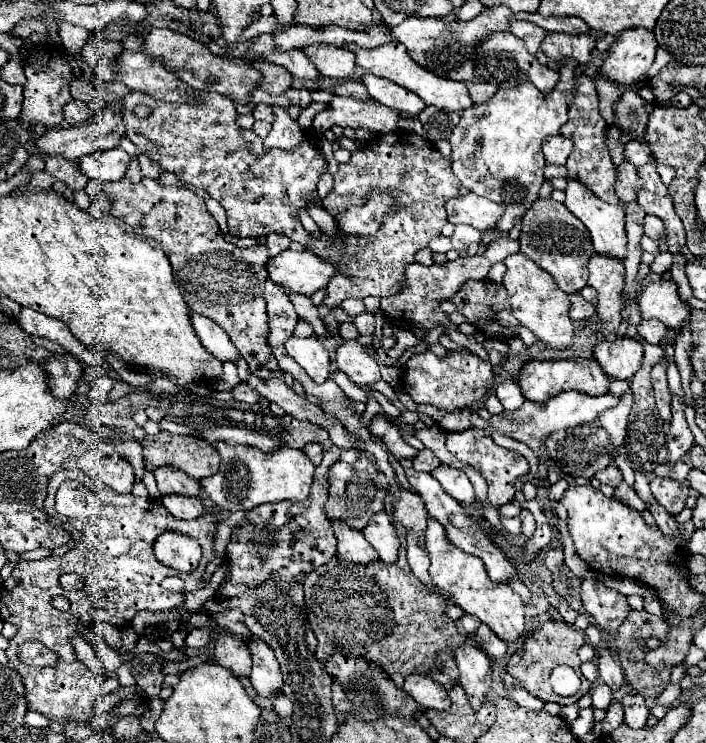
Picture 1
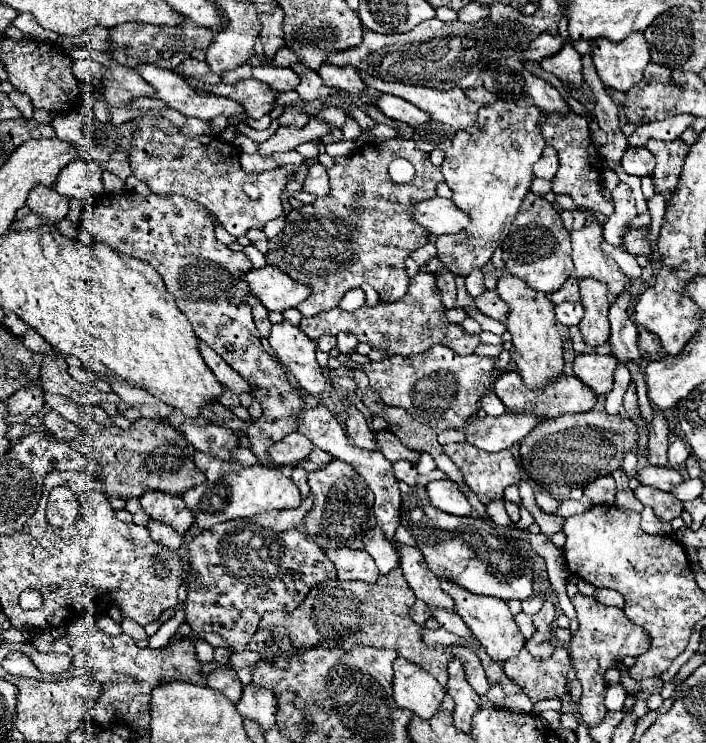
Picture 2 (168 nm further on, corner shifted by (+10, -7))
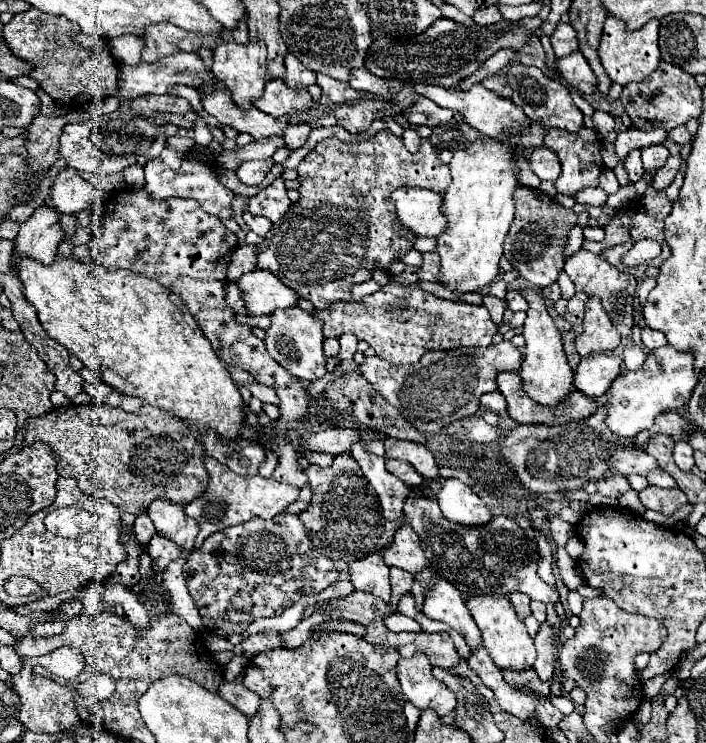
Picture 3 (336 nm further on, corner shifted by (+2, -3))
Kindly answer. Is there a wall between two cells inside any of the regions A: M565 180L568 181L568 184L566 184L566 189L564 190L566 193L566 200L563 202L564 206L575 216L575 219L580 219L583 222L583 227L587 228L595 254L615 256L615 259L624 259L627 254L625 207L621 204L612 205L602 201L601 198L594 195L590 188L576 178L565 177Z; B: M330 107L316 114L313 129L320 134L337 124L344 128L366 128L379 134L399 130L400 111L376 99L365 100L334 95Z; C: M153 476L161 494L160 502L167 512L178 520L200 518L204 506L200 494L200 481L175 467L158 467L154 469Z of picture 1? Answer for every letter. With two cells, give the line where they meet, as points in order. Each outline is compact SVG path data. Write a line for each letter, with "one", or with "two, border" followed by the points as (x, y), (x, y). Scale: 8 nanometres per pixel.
A: one
B: one
C: two, border (161, 495), (182, 494), (198, 496)

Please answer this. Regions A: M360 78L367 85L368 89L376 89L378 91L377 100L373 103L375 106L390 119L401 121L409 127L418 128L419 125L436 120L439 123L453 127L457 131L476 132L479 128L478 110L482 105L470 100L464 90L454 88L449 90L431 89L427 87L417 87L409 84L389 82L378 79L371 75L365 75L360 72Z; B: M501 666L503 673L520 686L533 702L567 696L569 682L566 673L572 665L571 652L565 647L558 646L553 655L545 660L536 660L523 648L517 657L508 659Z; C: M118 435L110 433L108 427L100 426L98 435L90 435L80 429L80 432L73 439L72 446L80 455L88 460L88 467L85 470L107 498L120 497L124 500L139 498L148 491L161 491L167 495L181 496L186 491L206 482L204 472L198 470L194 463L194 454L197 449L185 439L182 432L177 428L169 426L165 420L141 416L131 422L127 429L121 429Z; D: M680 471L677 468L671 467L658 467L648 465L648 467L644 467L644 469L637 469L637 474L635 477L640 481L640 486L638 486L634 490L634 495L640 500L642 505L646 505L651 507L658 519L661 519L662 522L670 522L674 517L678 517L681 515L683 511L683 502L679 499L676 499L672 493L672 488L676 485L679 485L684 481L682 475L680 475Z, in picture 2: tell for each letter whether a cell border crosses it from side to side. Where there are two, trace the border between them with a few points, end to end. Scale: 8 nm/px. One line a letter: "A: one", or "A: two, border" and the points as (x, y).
A: two, border (378, 95), (387, 93), (400, 96), (421, 108), (431, 119)
B: one
C: one
D: two, border (641, 484), (654, 486), (668, 492)

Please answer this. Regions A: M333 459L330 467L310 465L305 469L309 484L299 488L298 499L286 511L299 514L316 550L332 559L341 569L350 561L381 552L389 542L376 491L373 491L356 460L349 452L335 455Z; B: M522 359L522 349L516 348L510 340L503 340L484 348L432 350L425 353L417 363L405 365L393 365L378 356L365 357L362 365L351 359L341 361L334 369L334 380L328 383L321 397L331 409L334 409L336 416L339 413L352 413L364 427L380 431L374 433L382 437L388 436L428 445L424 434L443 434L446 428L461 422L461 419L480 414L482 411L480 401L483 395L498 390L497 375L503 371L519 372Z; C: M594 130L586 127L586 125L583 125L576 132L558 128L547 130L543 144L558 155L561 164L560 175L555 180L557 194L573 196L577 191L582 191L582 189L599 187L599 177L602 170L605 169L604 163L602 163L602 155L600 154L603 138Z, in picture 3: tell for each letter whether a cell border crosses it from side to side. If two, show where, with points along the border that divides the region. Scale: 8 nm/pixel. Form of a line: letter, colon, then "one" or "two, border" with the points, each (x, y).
A: two, border (309, 484), (311, 491), (310, 504), (299, 514)
B: two, border (360, 365), (363, 377), (386, 400), (395, 406), (407, 420), (425, 433)
C: one

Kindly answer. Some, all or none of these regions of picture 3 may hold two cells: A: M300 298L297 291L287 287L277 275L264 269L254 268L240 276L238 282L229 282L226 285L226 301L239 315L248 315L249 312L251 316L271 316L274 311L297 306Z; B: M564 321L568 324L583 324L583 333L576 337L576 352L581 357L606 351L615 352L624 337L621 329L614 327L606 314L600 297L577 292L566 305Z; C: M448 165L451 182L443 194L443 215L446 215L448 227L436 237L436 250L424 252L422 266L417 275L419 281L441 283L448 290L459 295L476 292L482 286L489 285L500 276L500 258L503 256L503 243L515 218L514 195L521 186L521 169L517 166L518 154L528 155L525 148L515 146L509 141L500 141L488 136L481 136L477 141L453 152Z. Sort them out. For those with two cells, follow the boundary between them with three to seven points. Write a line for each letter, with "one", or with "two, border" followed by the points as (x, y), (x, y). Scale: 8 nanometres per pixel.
A: two, border (237, 282), (241, 298), (249, 311)
B: two, border (589, 296), (584, 304), (583, 323)
C: two, border (436, 250), (440, 259), (438, 263), (440, 282)

